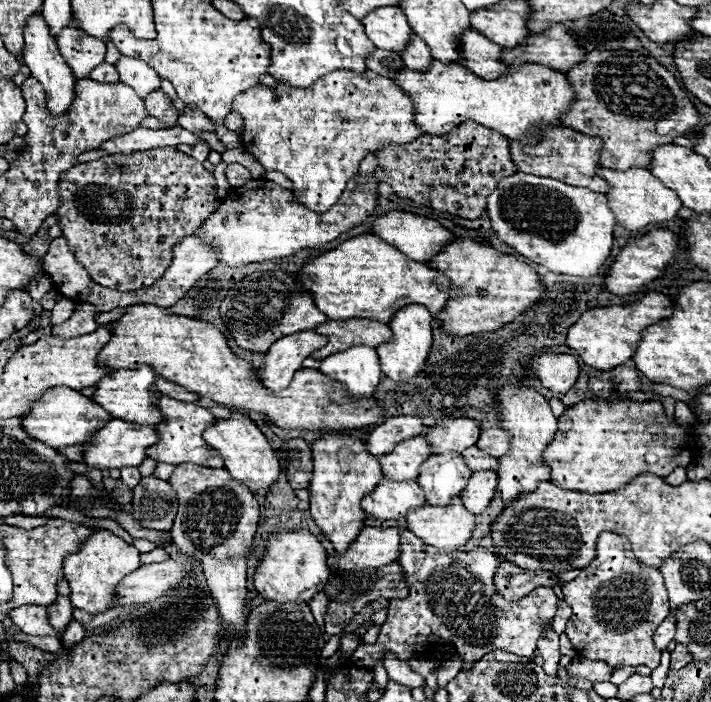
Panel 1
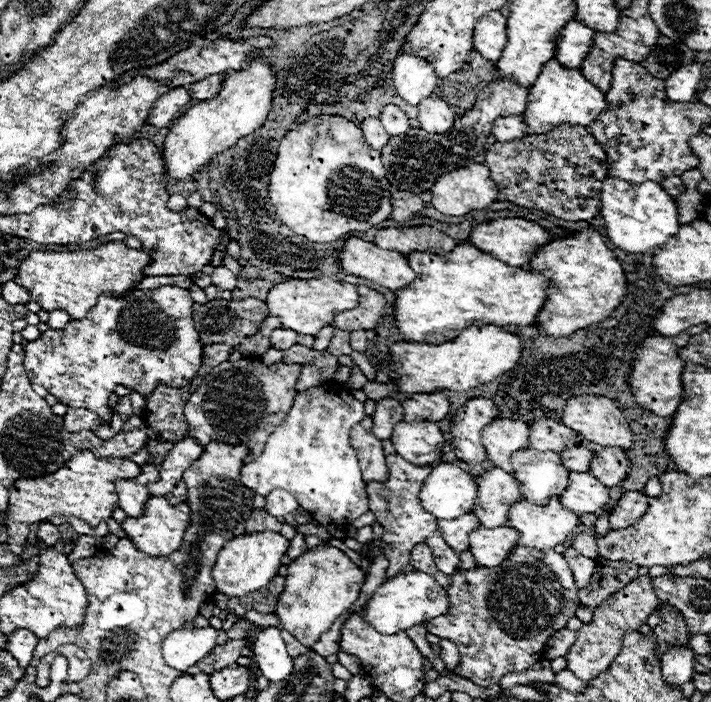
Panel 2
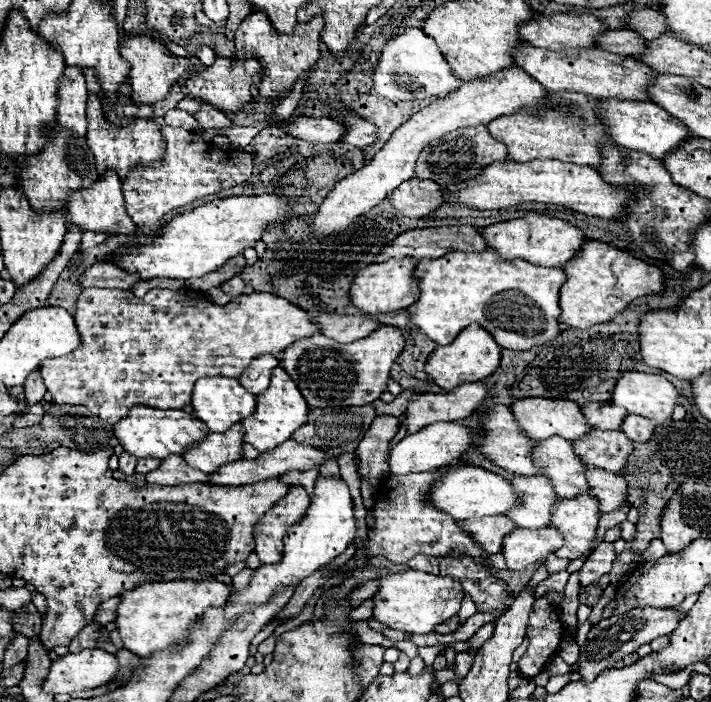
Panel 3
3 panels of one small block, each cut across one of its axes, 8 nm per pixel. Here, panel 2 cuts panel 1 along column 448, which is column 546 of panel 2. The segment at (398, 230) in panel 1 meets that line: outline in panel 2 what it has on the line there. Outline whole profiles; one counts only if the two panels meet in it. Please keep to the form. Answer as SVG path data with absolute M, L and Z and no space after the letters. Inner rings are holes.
M498 218L498 220L490 220L490 222L484 222L484 224L478 224L470 232L466 242L474 244L478 250L482 250L486 254L492 254L494 258L502 260L508 266L522 268L550 240L552 240L552 236L544 228L540 228L538 224L534 224L534 222L526 220L526 218Z

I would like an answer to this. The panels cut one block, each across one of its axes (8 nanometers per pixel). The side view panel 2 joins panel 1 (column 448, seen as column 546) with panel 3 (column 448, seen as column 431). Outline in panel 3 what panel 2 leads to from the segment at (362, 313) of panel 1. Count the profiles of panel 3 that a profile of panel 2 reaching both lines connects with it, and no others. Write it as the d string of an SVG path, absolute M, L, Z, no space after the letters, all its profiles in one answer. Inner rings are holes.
M484 250L484 252L470 252L468 256L452 256L464 252L450 252L448 256L440 256L436 260L420 260L416 268L416 278L420 282L420 298L408 306L408 312L414 324L436 344L446 346L450 344L468 324L484 326L502 348L508 350L532 350L534 346L542 346L552 342L560 332L566 328L558 322L560 306L558 306L558 292L560 286L566 282L562 268L546 268L536 266L520 258L506 260L498 252Z

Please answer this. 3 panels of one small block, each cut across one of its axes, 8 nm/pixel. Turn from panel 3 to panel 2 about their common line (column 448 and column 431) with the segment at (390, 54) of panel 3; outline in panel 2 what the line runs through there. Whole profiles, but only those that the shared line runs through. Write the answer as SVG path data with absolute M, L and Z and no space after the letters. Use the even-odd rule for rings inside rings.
M402 54L394 60L392 80L398 96L410 106L418 106L420 100L430 96L438 86L438 76L426 60Z

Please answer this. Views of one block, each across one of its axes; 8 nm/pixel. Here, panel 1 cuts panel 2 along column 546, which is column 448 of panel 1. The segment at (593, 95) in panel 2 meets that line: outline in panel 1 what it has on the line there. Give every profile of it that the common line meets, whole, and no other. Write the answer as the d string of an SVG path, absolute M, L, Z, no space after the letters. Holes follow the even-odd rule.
M432 60L428 66L428 72L416 72L410 68L404 68L394 78L396 86L404 88L404 92L410 96L414 104L414 122L426 132L426 134L448 134L458 124L472 120L478 124L484 124L486 128L492 128L500 132L502 136L510 140L520 140L526 144L538 142L536 138L536 126L538 124L560 124L560 116L570 110L570 102L574 100L574 90L566 76L562 72L556 72L552 68L544 68L540 64L520 64L520 66L508 66L508 72L504 72L496 80L482 80L478 76L472 76L466 68L460 64L444 64L440 60ZM532 128L532 138L522 138Z

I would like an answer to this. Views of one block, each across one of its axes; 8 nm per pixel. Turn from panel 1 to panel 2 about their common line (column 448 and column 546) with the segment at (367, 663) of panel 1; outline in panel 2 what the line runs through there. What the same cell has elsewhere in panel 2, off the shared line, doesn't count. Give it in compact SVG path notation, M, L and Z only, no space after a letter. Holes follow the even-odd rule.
M416 544L410 552L410 564L416 570L430 574L446 590L450 608L446 614L428 620L426 630L430 634L436 634L438 638L448 638L458 646L460 664L452 670L452 674L472 680L478 686L496 684L508 672L530 670L542 658L546 640L554 636L554 632L566 628L566 622L574 616L576 608L580 606L576 596L578 588L574 584L570 566L566 564L564 556L554 550L530 552L528 548L516 546L510 552L510 556L506 556L506 562L502 562L498 568L472 568L466 572L458 570L454 574L442 574L432 560L430 548L426 544Z

